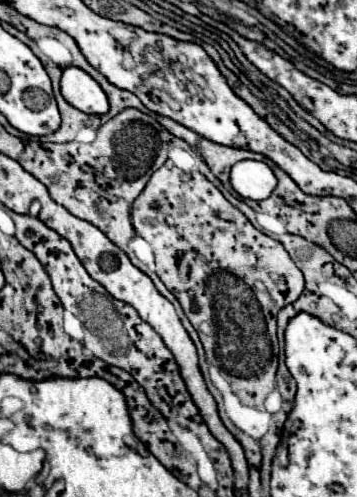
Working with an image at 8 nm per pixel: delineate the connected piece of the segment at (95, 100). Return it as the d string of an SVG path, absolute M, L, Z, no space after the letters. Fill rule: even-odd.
M68 66L60 78L60 90L68 104L86 114L106 114L108 98L100 84L82 68Z

